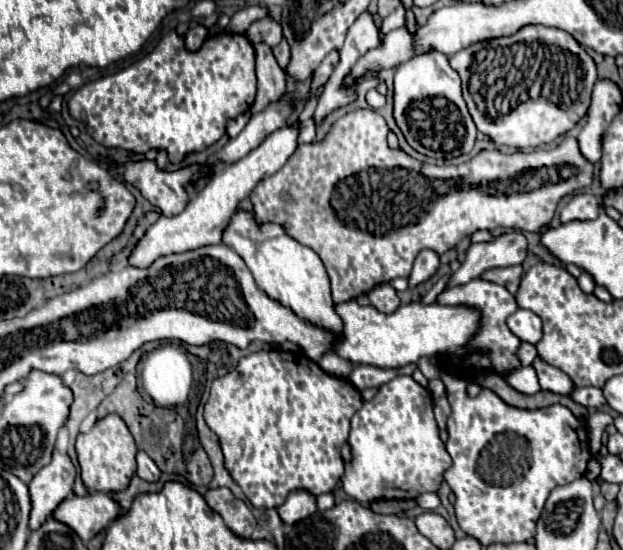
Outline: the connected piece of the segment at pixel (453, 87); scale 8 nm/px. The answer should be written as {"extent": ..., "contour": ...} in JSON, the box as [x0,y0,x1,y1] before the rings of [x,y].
{"extent":[394,53,476,157],"contour":[[[432,53],[432,55],[420,55],[416,59],[410,59],[408,63],[402,63],[394,75],[394,119],[396,119],[396,125],[400,127],[404,139],[408,141],[408,145],[412,149],[416,149],[418,153],[426,155],[426,157],[438,157],[438,151],[436,151],[436,143],[426,139],[424,135],[420,135],[418,131],[410,131],[410,125],[408,125],[408,119],[406,119],[406,109],[410,107],[412,101],[422,101],[426,97],[436,97],[436,95],[442,95],[446,97],[450,103],[454,103],[458,109],[460,109],[460,123],[464,127],[464,135],[460,137],[458,145],[456,147],[446,147],[450,153],[470,153],[472,147],[474,147],[474,141],[476,141],[476,127],[472,123],[472,117],[466,109],[466,103],[462,99],[462,91],[460,91],[460,77],[458,73],[450,67],[448,63],[448,57],[446,55],[440,55],[440,53]]]}

